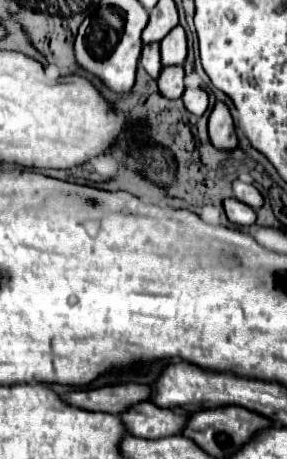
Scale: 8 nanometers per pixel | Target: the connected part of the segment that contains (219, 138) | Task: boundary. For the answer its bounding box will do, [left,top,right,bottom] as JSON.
[208,101,238,149]

